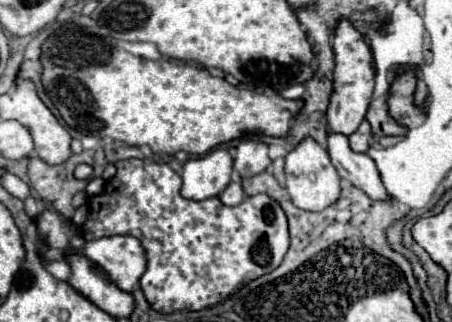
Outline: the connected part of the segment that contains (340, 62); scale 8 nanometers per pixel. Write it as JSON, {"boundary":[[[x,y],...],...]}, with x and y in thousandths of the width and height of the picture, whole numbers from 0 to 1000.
{"boundary":[[[752,59],[739,109],[735,109],[735,158],[739,158],[739,289],[730,301],[726,326],[726,407],[779,419],[796,376],[810,357],[810,339],[819,326],[823,289],[827,289],[827,208],[823,208],[823,158],[814,134],[805,127],[801,102],[788,96],[779,65]]]}

